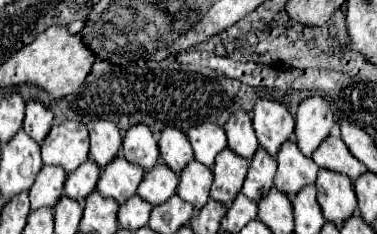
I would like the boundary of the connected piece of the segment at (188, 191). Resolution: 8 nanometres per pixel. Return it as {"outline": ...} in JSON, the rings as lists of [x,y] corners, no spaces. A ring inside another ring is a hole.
{"outline":[[[191,160],[179,174],[177,194],[185,202],[191,202],[195,210],[201,210],[209,200],[211,184],[213,184],[211,168],[197,160]]]}

